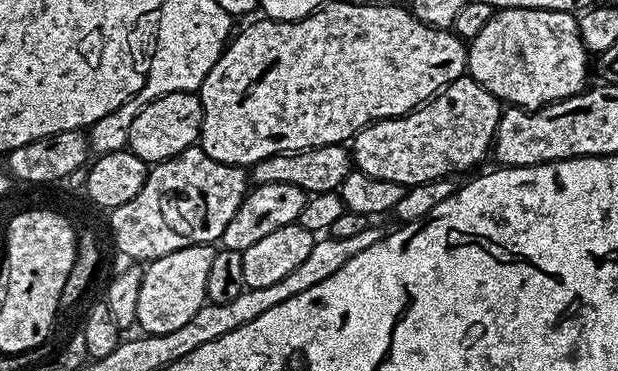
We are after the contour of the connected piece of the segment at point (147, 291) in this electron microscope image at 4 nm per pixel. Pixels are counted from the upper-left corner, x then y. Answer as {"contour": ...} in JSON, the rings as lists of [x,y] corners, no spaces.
{"contour":[[[195,244],[174,254],[151,261],[144,268],[142,286],[138,290],[136,324],[144,334],[170,334],[178,326],[190,322],[194,314],[206,303],[206,278],[210,278],[210,262],[214,262],[217,249],[211,244]]]}

